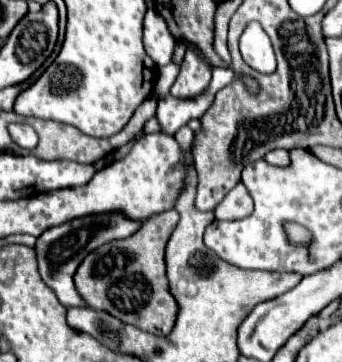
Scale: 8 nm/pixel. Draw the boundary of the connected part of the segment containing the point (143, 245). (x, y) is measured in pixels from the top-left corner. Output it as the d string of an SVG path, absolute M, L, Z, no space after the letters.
M171 209L163 215L153 215L143 227L127 239L111 241L97 251L91 251L79 265L79 295L97 311L107 311L119 321L135 325L153 335L167 335L173 329L177 303L169 293L165 277L165 243L173 233L179 215Z

